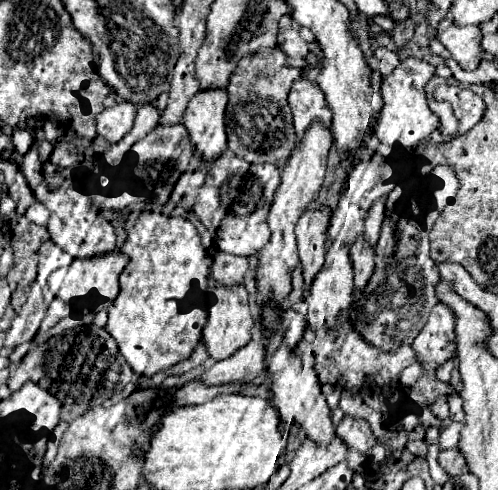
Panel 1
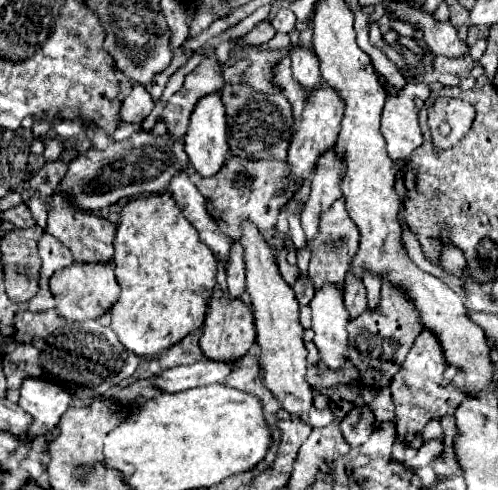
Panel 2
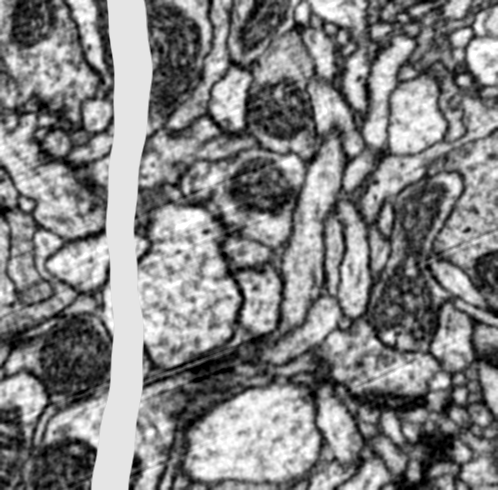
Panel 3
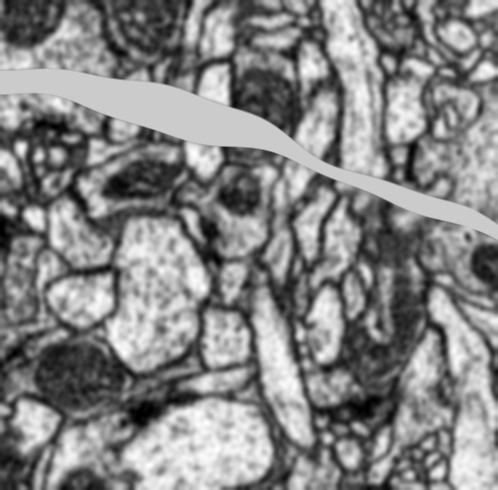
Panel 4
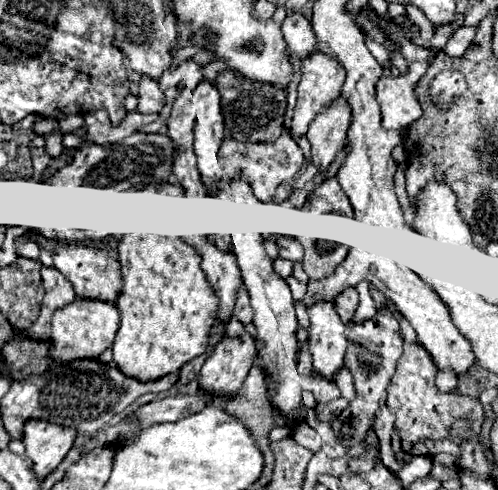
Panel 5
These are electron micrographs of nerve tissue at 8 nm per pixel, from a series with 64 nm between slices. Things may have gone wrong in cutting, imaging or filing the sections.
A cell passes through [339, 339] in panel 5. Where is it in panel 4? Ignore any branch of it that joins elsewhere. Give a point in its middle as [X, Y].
[326, 330]

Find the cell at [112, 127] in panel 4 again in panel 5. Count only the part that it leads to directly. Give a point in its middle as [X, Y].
[151, 99]

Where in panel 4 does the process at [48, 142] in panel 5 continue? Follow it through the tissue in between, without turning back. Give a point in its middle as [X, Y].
[57, 156]

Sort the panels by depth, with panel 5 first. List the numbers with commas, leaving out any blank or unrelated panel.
5, 2, 4, 1, 3

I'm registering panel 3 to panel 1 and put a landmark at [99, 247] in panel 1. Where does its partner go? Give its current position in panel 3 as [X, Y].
[89, 237]

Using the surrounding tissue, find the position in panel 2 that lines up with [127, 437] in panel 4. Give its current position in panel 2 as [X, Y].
[130, 423]

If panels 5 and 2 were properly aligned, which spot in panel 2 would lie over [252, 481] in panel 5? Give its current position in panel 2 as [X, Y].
[249, 460]

